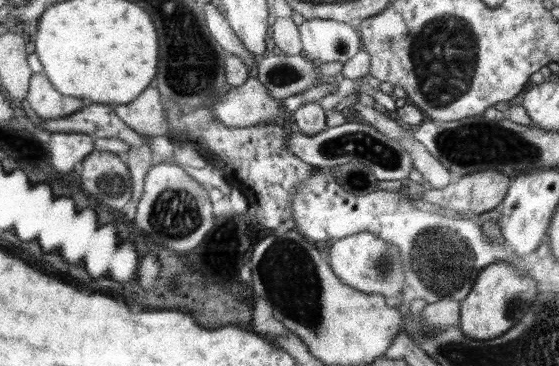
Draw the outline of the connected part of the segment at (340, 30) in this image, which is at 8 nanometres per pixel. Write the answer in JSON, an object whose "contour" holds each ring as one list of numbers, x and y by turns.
{"contour":[[308,19,299,26,303,50,310,61,319,59,323,63,340,62,346,64,358,51,363,49,360,35,350,25,330,19]]}

